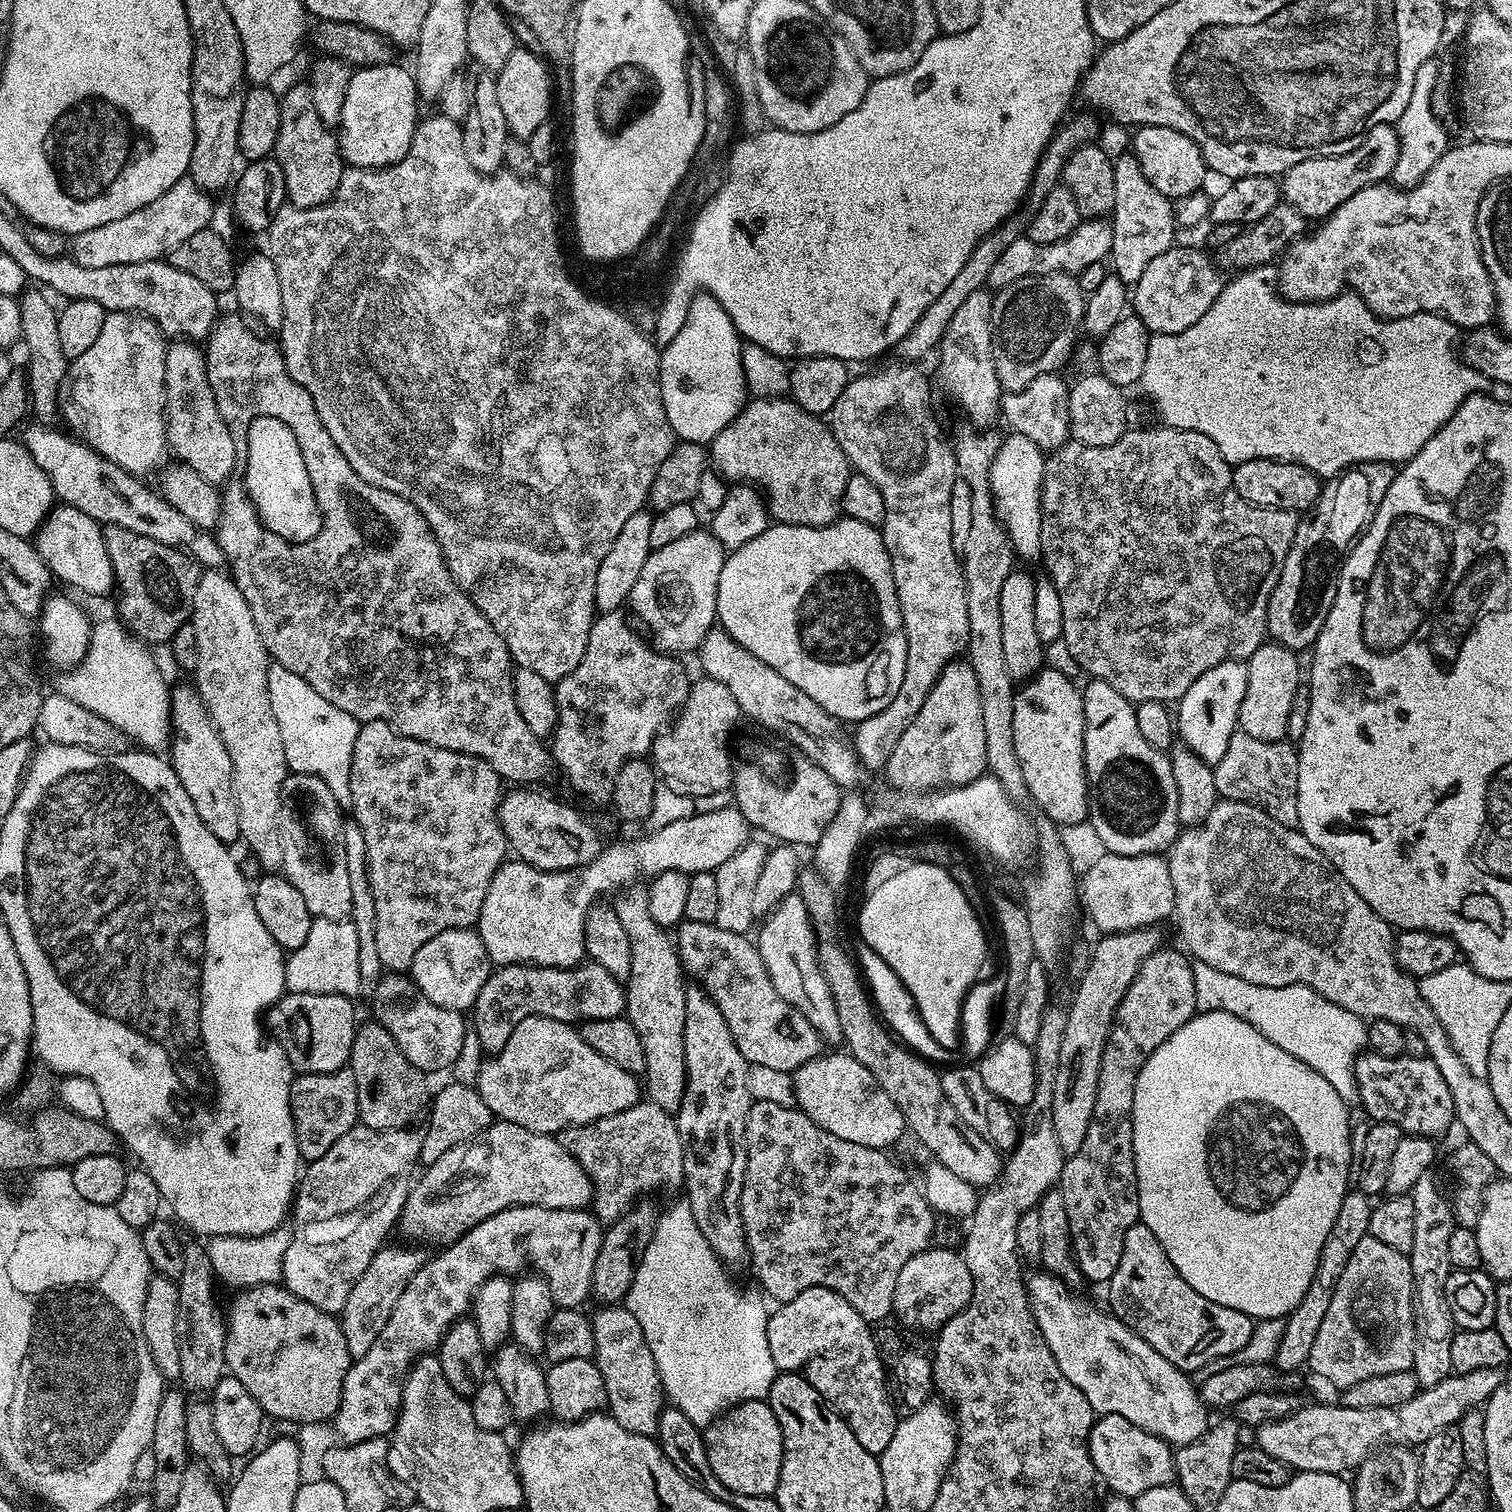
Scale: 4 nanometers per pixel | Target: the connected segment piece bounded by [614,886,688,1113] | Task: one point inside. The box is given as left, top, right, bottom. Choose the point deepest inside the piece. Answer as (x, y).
(656, 987)

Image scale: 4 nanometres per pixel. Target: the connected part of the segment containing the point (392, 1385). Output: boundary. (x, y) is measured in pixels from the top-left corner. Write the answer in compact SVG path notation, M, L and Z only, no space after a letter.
M537 1204L530 1206L518 1206L517 1208L507 1208L498 1214L494 1214L490 1218L486 1218L482 1222L478 1222L478 1226L474 1226L468 1232L463 1232L457 1240L451 1241L437 1256L429 1255L425 1259L424 1265L418 1270L418 1274L414 1274L414 1278L410 1278L410 1282L406 1282L406 1290L402 1290L402 1295L398 1297L398 1302L394 1302L394 1310L390 1310L390 1318L386 1318L386 1326L382 1326L382 1334L378 1334L378 1338L374 1338L374 1346L370 1346L370 1350L366 1350L366 1354L362 1354L362 1358L352 1361L350 1370L344 1379L342 1386L342 1402L338 1406L334 1417L334 1425L336 1424L336 1432L339 1438L346 1444L357 1444L363 1440L369 1440L375 1436L387 1437L392 1429L396 1427L396 1420L400 1417L400 1390L404 1382L405 1376L408 1375L409 1368L413 1362L420 1356L426 1356L435 1353L440 1346L440 1339L446 1335L448 1328L454 1321L461 1319L471 1309L472 1298L479 1287L485 1280L491 1276L501 1274L520 1274L525 1271L527 1264L533 1264L535 1271L550 1286L550 1294L552 1295L552 1303L556 1308L580 1308L584 1299L589 1299L592 1290L592 1275L594 1274L594 1262L598 1262L598 1250L602 1246L602 1238L604 1237L604 1228L601 1221L597 1220L591 1211L582 1208L567 1208L566 1210L558 1210L557 1208L543 1208Z

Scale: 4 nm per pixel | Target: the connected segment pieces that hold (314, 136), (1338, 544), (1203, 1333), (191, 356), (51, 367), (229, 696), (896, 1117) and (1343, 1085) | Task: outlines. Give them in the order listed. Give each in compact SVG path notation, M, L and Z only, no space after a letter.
M311 83L296 84L282 92L280 109L282 126L278 126L274 159L282 166L282 174L286 174L287 203L295 208L322 206L335 196L346 167L340 155L337 133L326 122L322 122L322 118L318 118Z
M1384 460L1362 462L1345 468L1339 476L1329 479L1320 489L1320 496L1311 508L1297 519L1294 542L1290 546L1290 554L1286 554L1286 562L1282 566L1282 574L1270 594L1266 622L1268 636L1275 643L1289 648L1297 654L1311 649L1315 645L1318 634L1326 622L1326 614L1330 614L1330 606L1334 606L1334 594L1338 586L1338 578L1346 558L1352 553L1352 547L1360 541L1372 513L1378 510L1382 498L1386 498L1386 490L1390 490L1390 482L1396 477L1397 465L1388 464Z
M1142 1223L1126 1230L1122 1259L1118 1261L1118 1270L1109 1278L1106 1291L1107 1307L1112 1315L1176 1368L1207 1369L1211 1360L1235 1357L1232 1355L1242 1351L1252 1340L1253 1317L1230 1310L1230 1306L1218 1306L1218 1302L1210 1302L1210 1298L1202 1298L1202 1294L1174 1270L1174 1262L1166 1258L1162 1242Z
M183 338L167 345L166 366L164 367L164 418L168 422L168 447L171 455L177 461L197 474L202 474L206 482L217 486L224 486L228 480L233 479L236 468L236 448L238 442L232 436L228 424L219 413L214 390L210 386L208 377L208 362L201 345L189 342Z
M36 286L29 287L21 292L18 297L20 313L22 314L22 340L23 343L28 343L26 383L28 385L30 412L39 423L51 425L55 421L52 419L55 416L57 419L58 416L58 401L62 396L62 385L65 383L68 375L70 361L62 354L62 346L58 342L57 305L52 305L47 298L49 299Z
M201 571L198 590L194 590L190 622L198 637L194 687L208 707L210 718L230 754L240 840L248 843L264 870L283 869L280 791L282 782L290 774L288 752L284 749L286 737L278 731L274 710L270 710L268 651L258 634L258 626L254 626L254 614L250 614L242 590L227 571Z
M841 1050L833 1056L815 1056L791 1073L790 1077L796 1095L795 1107L806 1113L815 1124L822 1126L822 1130L830 1130L830 1134L846 1138L846 1142L858 1142L858 1146L870 1146L881 1150L891 1149L891 1144L900 1135L905 1135L904 1115L898 1110L898 1106L894 1106L894 1102L890 1102L890 1094L886 1094L886 1090L878 1086L874 1074L870 1074L870 1070L866 1070L866 1066L862 1066L862 1062L858 1062L847 1051Z
M1301 984L1274 986L1273 992L1264 992L1264 998L1272 1000L1270 1010L1280 1010L1280 1036L1276 1036L1274 1046L1282 1046L1286 1054L1294 1054L1298 1062L1306 1062L1310 1070L1322 1074L1346 1102L1355 1101L1356 1079L1352 1068L1368 1042L1365 1021Z

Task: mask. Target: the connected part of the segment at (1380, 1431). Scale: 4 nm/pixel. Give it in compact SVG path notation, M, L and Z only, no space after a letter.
M1504 1368L1456 1372L1442 1378L1442 1382L1434 1386L1417 1391L1410 1402L1397 1408L1346 1408L1340 1402L1305 1403L1286 1418L1261 1424L1255 1429L1254 1444L1255 1447L1266 1450L1270 1458L1286 1462L1296 1472L1348 1474L1359 1468L1360 1463L1385 1442L1424 1445L1430 1434L1438 1434L1438 1430L1455 1426L1462 1414L1466 1414L1471 1408L1480 1408L1487 1404L1490 1394L1494 1394L1494 1390L1498 1390L1505 1379Z

